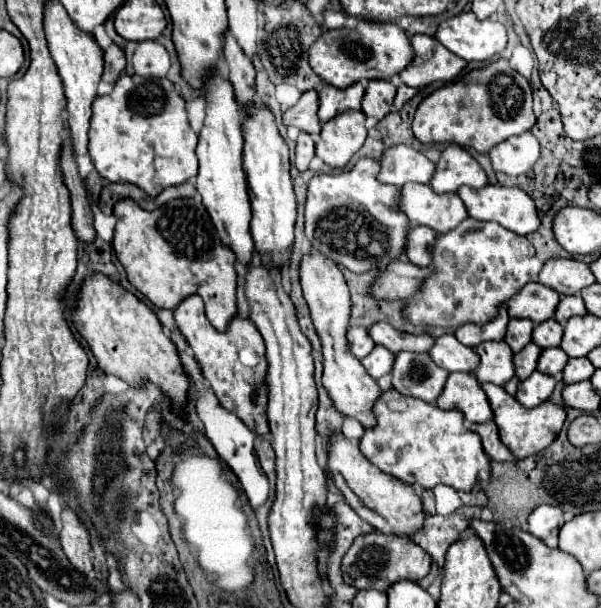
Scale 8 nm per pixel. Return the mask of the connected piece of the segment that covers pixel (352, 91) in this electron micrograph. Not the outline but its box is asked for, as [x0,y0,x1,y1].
[318,83,364,123]

